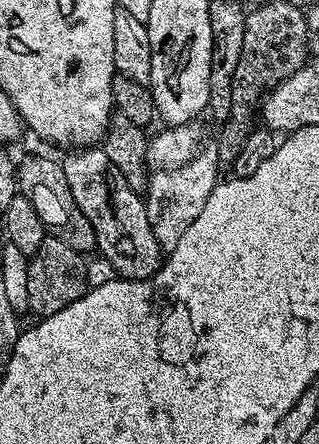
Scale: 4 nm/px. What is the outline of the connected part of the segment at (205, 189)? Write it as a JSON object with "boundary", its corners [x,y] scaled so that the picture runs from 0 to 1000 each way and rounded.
{"boundary":[[[633,331],[618,338],[614,354],[574,367],[574,376],[476,392],[448,450],[461,493],[473,498],[473,520],[486,520],[486,538],[502,547],[508,563],[545,561],[574,520],[586,520],[586,511],[599,511],[599,502],[624,493],[636,466],[649,466],[649,448],[661,448],[661,430],[687,414],[680,378],[687,378],[687,365],[677,333]]]}

